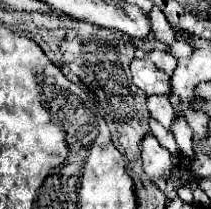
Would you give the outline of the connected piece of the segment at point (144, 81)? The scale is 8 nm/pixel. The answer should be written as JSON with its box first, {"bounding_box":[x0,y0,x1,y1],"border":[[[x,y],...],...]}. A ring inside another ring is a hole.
{"bounding_box":[131,59,169,95],"border":[[[133,59],[131,61],[133,83],[143,89],[147,95],[167,95],[169,93],[169,75],[153,67],[151,59]]]}

